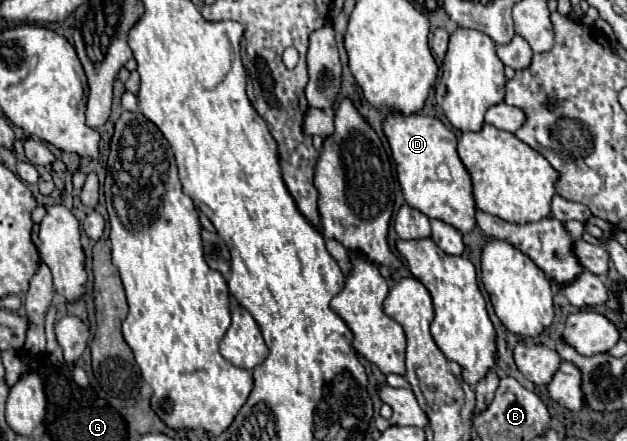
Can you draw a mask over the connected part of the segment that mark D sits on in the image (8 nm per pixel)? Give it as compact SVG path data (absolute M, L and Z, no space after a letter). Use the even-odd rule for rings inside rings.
M389 113L385 123L383 123L383 131L387 135L387 141L391 145L393 151L393 159L395 159L395 167L397 167L397 177L399 177L399 185L403 191L403 197L407 201L407 205L403 205L395 217L395 231L401 239L423 239L431 235L431 227L429 227L429 219L439 219L445 221L449 225L453 225L457 231L461 233L469 233L475 229L475 197L473 197L473 185L471 185L471 175L465 169L465 165L461 163L459 155L457 155L457 139L453 135L451 129L447 129L439 119L435 117L425 117L425 115L393 115ZM437 165L449 165L451 169L451 183L445 183L437 177Z

